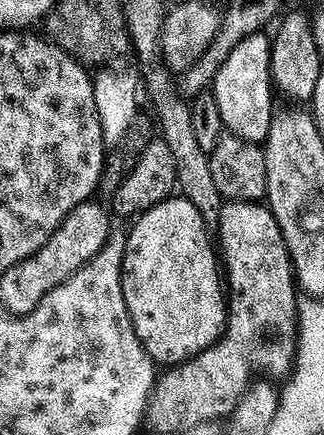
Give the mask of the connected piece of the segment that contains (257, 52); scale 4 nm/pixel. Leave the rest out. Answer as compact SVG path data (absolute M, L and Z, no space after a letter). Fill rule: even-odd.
M255 39L246 43L232 59L219 82L218 100L226 111L228 134L237 144L244 144L257 151L267 151L272 145L274 135L274 103L272 85L274 61L268 58L268 49L264 41ZM272 65L272 69L271 69Z

